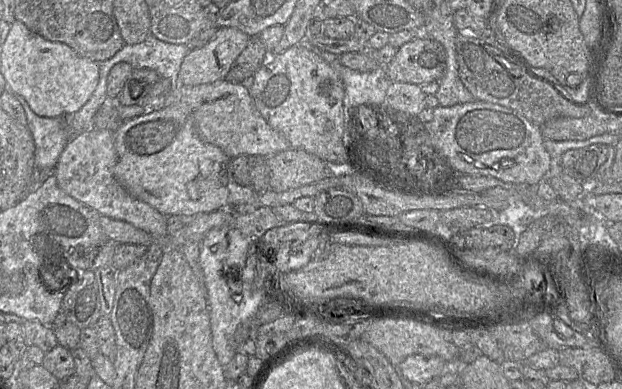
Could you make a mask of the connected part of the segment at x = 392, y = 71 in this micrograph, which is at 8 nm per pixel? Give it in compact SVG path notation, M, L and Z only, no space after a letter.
M418 34L398 48L393 59L385 66L392 82L424 85L439 81L446 69L443 45L425 34Z

